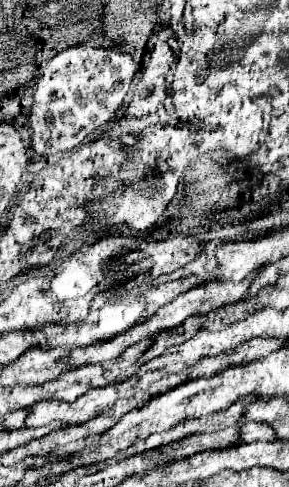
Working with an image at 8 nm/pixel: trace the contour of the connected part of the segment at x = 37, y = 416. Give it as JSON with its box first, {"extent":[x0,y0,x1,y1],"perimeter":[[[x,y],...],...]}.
{"extent":[23,385,121,427],"perimeter":[[[109,385],[103,389],[89,389],[83,393],[77,401],[43,401],[33,403],[29,407],[29,415],[23,423],[23,427],[43,427],[53,421],[59,421],[63,425],[83,425],[89,419],[109,411],[113,403],[121,397],[117,391],[117,385]]]}

